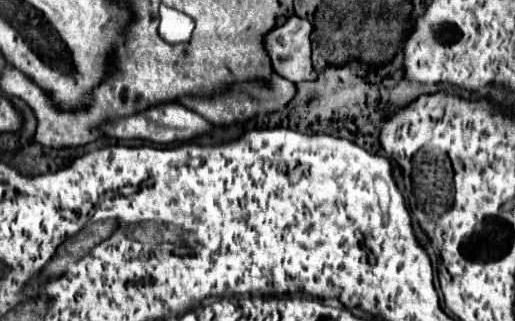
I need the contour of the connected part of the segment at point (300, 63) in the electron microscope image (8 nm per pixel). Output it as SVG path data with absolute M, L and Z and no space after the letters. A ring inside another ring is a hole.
M290 16L284 26L274 28L264 38L264 48L274 70L290 82L316 80L310 62L310 30L312 24L308 20Z

